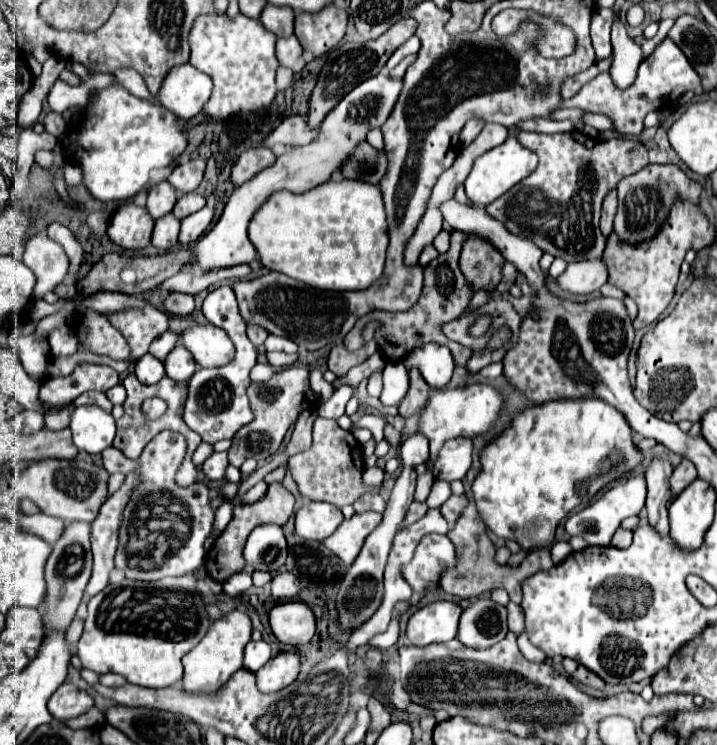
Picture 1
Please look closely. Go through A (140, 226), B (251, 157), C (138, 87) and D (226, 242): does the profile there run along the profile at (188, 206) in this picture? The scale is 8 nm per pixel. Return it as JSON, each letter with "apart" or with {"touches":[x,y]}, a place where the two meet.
{"A":"apart","B":"apart","C":"apart","D":"apart"}

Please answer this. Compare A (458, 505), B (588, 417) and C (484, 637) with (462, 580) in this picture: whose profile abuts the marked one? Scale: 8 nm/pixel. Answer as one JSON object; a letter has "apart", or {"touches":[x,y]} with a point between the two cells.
{"A":{"touches":[460,515]},"B":{"touches":[478,514]},"C":{"touches":[480,596]}}

